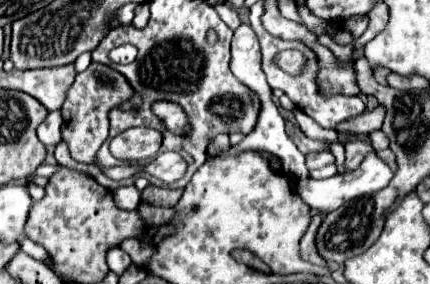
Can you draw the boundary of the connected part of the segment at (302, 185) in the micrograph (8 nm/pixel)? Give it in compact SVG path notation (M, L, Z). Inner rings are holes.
M369 152L361 166L349 174L335 174L331 178L325 178L325 180L313 180L313 178L305 178L305 180L299 180L297 182L297 190L301 192L301 198L311 206L311 208L317 208L321 212L333 212L337 206L342 206L345 202L358 198L359 196L367 196L382 190L389 184L393 172L391 168L375 154L375 152Z

